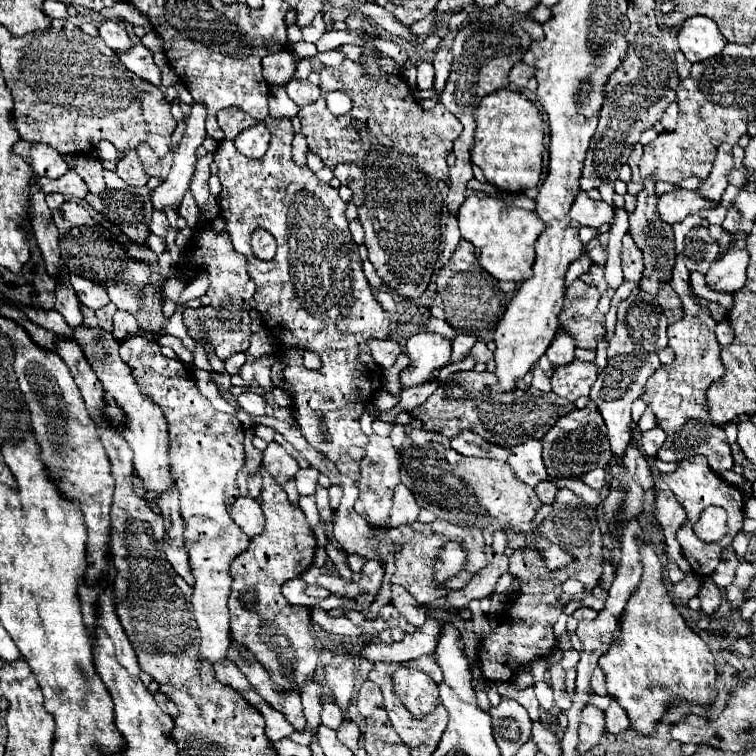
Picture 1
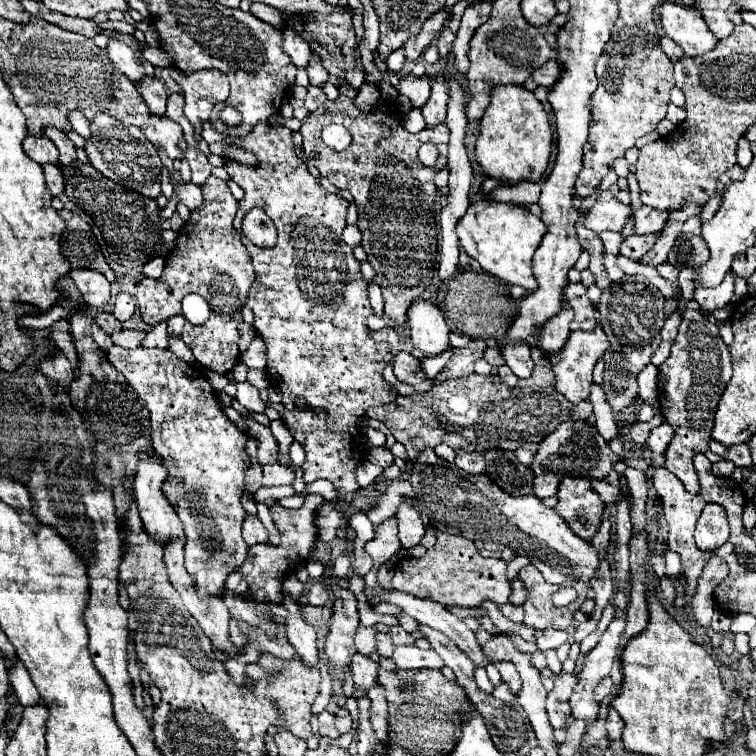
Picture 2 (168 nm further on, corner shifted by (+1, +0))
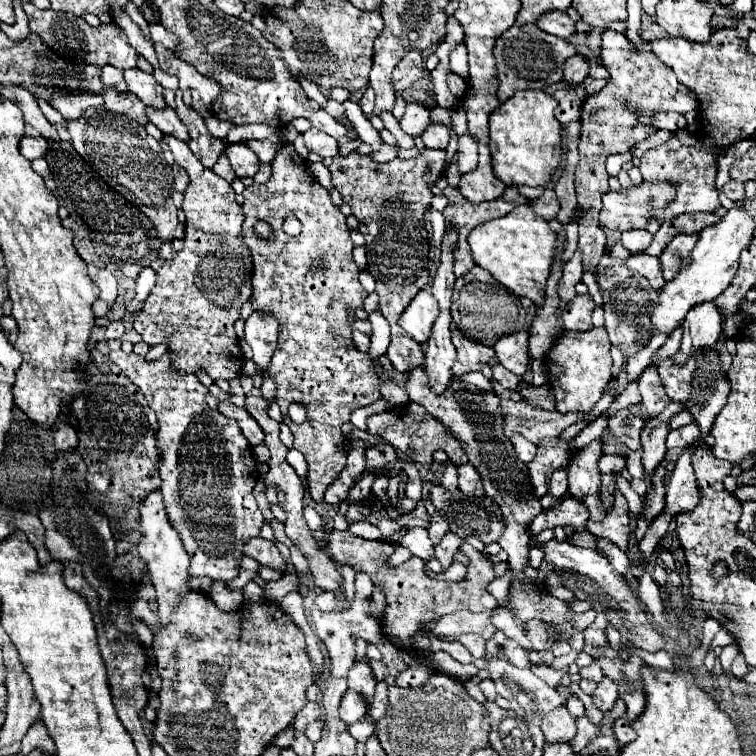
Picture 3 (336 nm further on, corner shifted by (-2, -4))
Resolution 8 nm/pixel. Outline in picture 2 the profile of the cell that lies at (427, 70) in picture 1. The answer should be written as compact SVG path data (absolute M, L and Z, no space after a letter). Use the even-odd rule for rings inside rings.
M404 78L400 80L400 88L398 88L400 94L404 94L412 108L422 108L426 102L428 102L428 96L430 96L430 84L426 78Z

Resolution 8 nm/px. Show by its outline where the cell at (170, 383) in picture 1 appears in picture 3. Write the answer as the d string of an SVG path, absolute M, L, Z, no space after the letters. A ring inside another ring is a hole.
M123 350L111 352L109 358L123 370L123 374L139 386L151 410L157 414L159 432L157 432L157 448L159 448L159 472L161 472L161 494L165 500L165 510L179 532L185 550L191 556L189 574L191 576L207 576L213 582L229 582L237 578L241 560L243 560L243 544L253 536L259 536L263 526L263 516L253 498L253 486L259 480L257 462L251 454L251 446L241 434L235 420L225 418L221 412L215 412L207 406L205 396L209 390L199 382L195 374L181 374L171 366L171 354L165 352L159 360L145 360L139 354L125 354Z

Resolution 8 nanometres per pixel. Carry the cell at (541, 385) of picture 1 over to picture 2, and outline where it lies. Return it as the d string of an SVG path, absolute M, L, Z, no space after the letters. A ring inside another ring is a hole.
M508 344L508 348L500 348L500 350L502 350L502 356L504 356L508 368L518 378L528 378L532 374L534 362L530 358L528 344Z

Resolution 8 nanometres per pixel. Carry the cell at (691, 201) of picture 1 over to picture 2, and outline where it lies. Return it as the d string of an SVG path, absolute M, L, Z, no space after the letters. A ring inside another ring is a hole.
M642 206L640 210L634 212L634 234L654 234L660 232L660 228L666 224L668 212L658 212L654 208Z

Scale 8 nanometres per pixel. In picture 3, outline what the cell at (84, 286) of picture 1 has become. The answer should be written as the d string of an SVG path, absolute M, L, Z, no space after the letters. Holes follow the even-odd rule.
M87 266L89 268L89 278L99 286L101 294L99 298L113 304L115 298L117 298L117 280L115 276L109 272L109 270L99 270L95 266Z

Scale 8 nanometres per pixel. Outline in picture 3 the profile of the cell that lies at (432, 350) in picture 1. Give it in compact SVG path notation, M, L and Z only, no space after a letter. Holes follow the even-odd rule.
M419 292L415 300L407 306L407 312L399 318L401 328L413 336L415 342L425 344L431 336L431 328L435 324L435 318L439 316L439 306L437 300L433 298L431 292Z

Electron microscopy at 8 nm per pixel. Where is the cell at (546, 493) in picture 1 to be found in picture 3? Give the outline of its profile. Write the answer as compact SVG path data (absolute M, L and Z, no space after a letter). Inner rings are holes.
M567 470L553 472L553 476L549 480L549 494L553 498L563 498L567 494Z

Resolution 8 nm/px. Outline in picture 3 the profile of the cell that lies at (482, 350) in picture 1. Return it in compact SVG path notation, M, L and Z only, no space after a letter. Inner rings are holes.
M495 364L495 366L491 366L491 370L493 370L493 376L497 378L497 382L503 386L503 388L509 388L509 390L515 390L517 388L517 384L521 382L515 374L511 374L507 368L503 368L501 364Z

